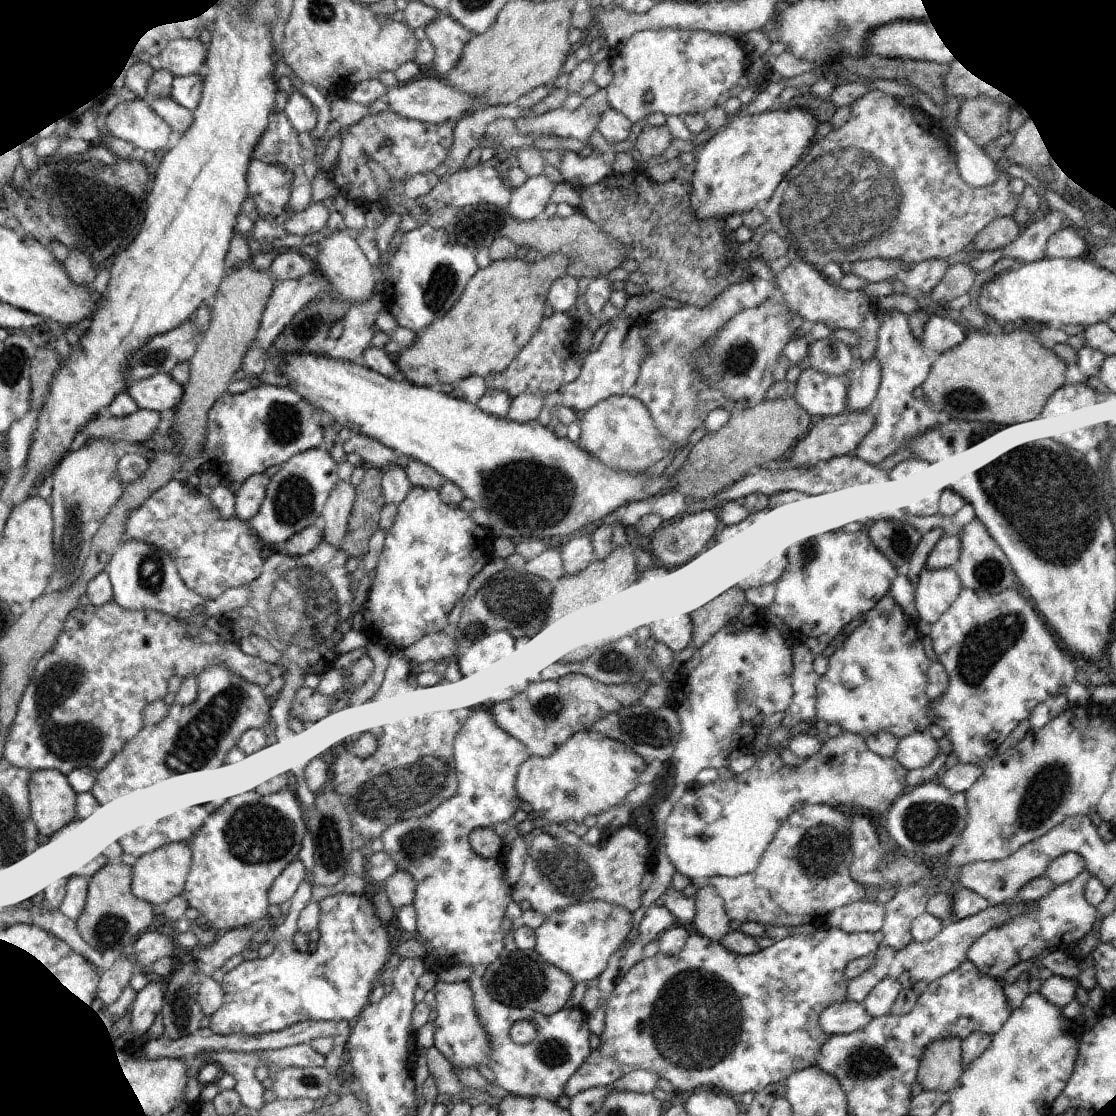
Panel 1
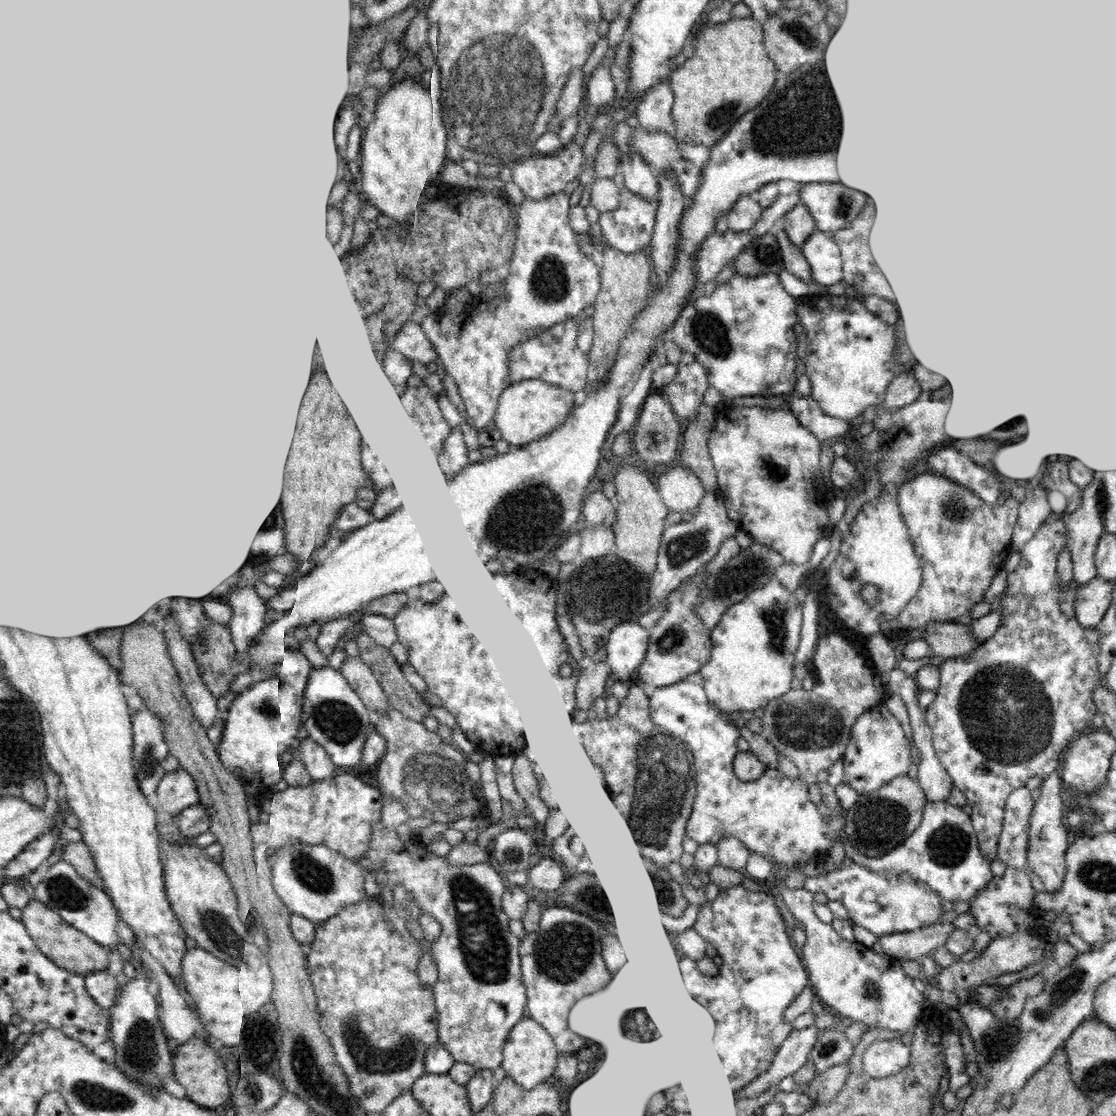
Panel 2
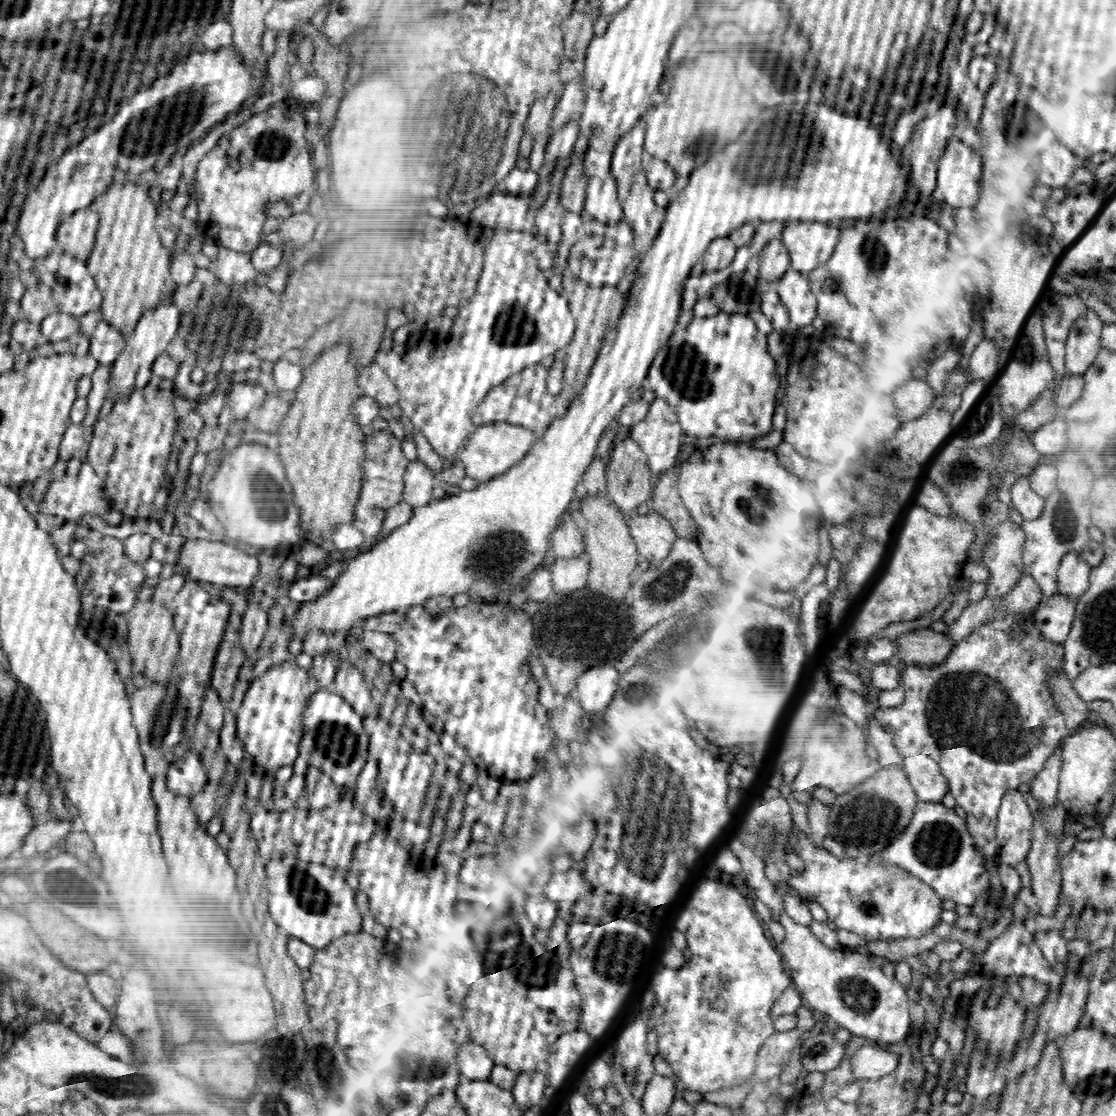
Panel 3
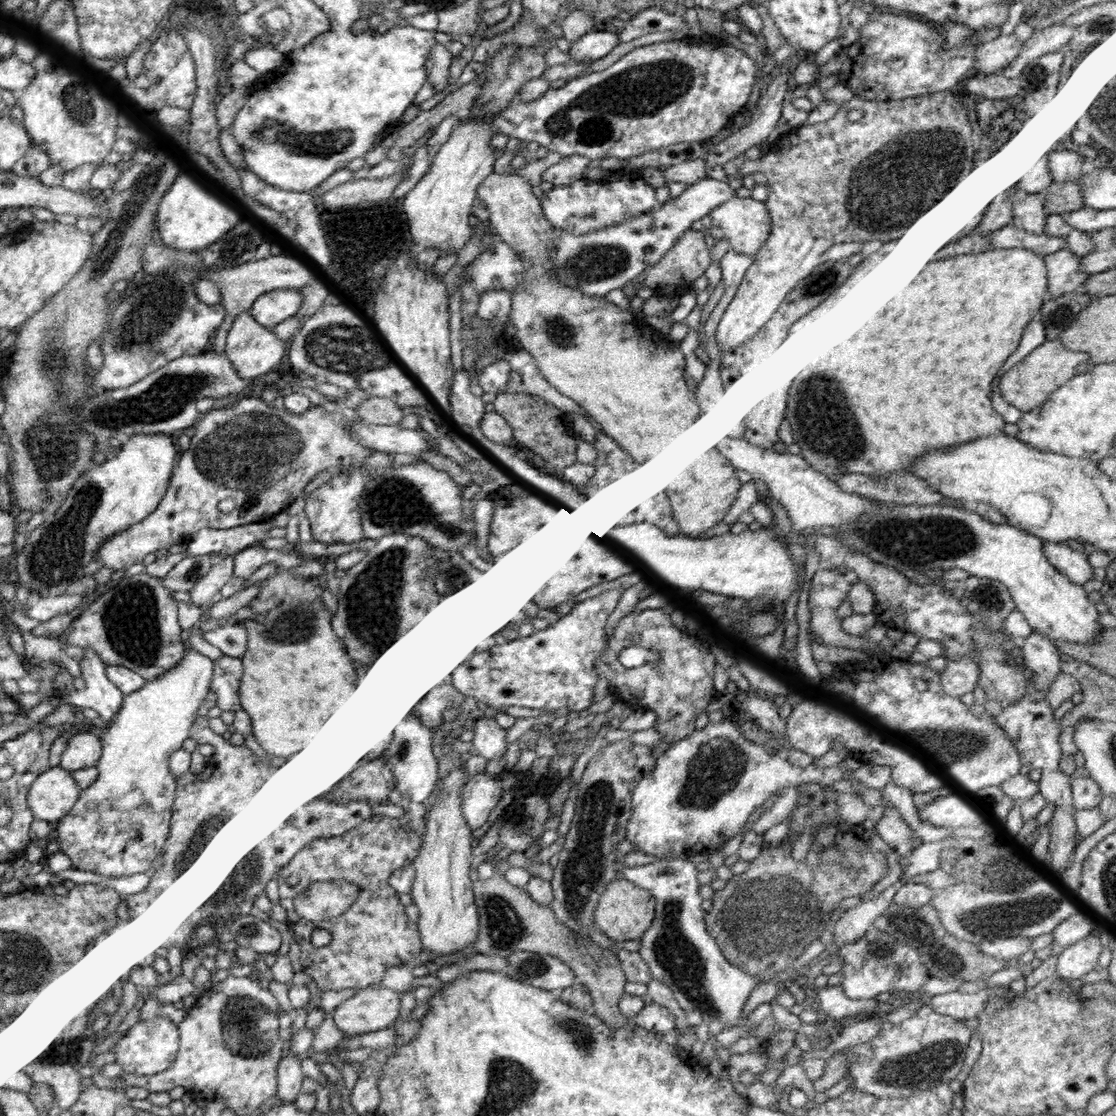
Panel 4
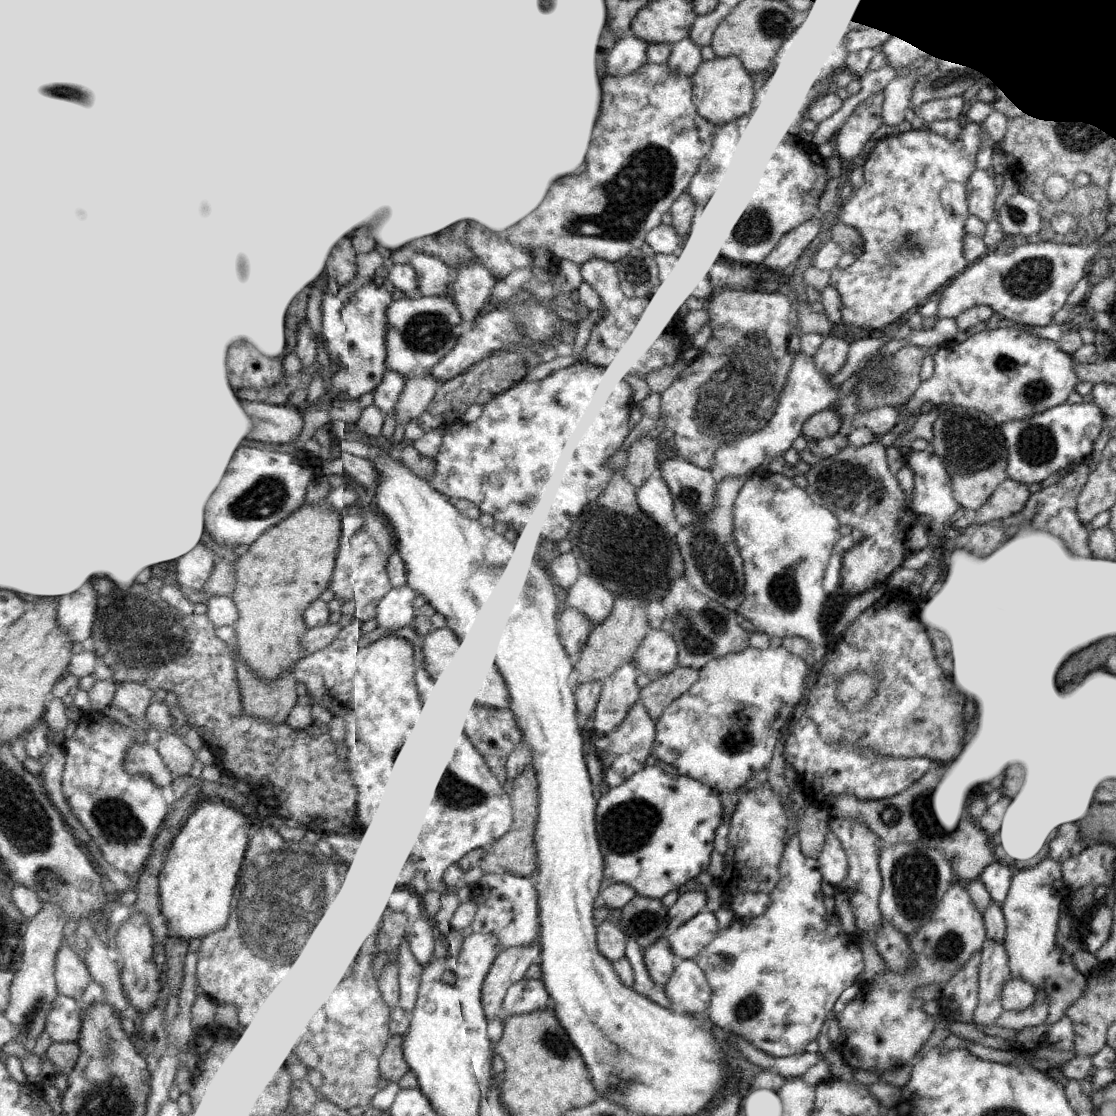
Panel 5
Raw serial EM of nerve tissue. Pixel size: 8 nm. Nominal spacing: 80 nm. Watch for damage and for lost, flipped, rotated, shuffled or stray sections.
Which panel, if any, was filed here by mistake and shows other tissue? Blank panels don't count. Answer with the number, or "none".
4

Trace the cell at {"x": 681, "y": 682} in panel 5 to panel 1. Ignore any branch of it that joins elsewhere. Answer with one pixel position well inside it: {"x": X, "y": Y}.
{"x": 714, "y": 614}

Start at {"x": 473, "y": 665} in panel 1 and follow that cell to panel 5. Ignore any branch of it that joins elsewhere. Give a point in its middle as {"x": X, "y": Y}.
{"x": 654, "y": 497}

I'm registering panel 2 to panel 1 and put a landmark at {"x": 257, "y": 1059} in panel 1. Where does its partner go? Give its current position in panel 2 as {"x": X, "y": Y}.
{"x": 774, "y": 1078}

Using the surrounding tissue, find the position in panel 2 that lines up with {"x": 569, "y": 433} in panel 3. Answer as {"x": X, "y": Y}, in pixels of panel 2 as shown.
{"x": 599, "y": 394}

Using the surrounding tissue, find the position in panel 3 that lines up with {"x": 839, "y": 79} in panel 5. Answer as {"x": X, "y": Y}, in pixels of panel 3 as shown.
{"x": 598, "y": 1100}

